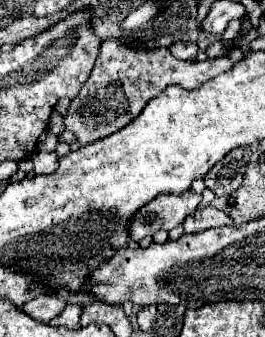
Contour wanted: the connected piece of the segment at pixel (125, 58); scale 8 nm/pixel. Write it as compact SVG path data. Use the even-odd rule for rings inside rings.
M105 40L101 42L101 50L89 80L83 84L81 92L77 94L77 98L73 98L69 106L69 112L65 116L65 126L67 130L75 132L77 142L81 142L83 146L91 144L95 140L101 140L121 130L131 120L135 120L139 112L147 106L147 102L155 98L159 92L163 92L167 86L175 84L185 90L199 88L201 84L209 82L213 76L229 70L241 58L243 58L241 48L235 48L227 56L219 56L215 60L183 62L173 58L167 48L135 52L123 46L119 40Z

